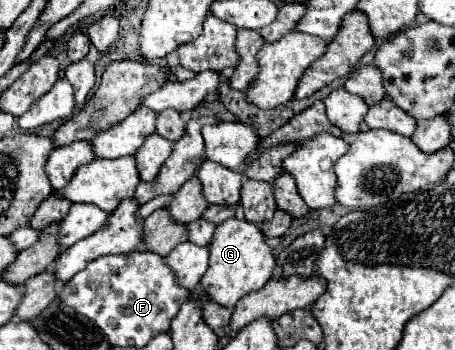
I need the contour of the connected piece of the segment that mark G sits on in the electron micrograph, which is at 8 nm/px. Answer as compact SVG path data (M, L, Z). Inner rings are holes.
M231 217L223 223L217 223L213 237L207 243L207 249L209 249L209 267L201 277L199 285L209 295L211 301L221 303L227 309L233 309L243 295L259 291L259 287L263 287L273 275L275 257L265 243L265 235L259 231L257 225L249 221L239 221Z

